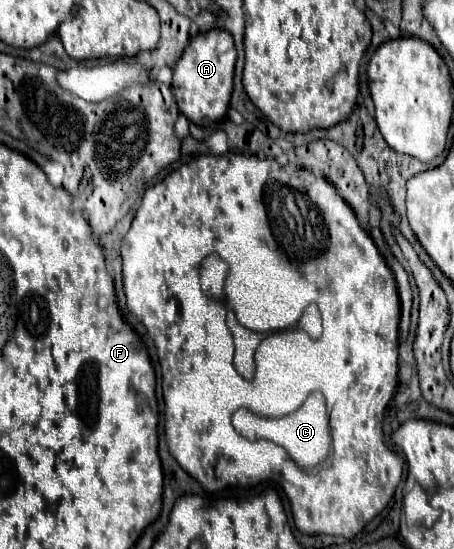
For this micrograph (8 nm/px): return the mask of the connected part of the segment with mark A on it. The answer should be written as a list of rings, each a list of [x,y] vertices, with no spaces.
[[[210,30],[206,34],[198,34],[192,38],[174,68],[172,90],[178,102],[180,112],[198,126],[208,126],[226,116],[230,96],[232,96],[232,80],[234,80],[234,64],[236,64],[236,48],[232,36],[226,30]]]

